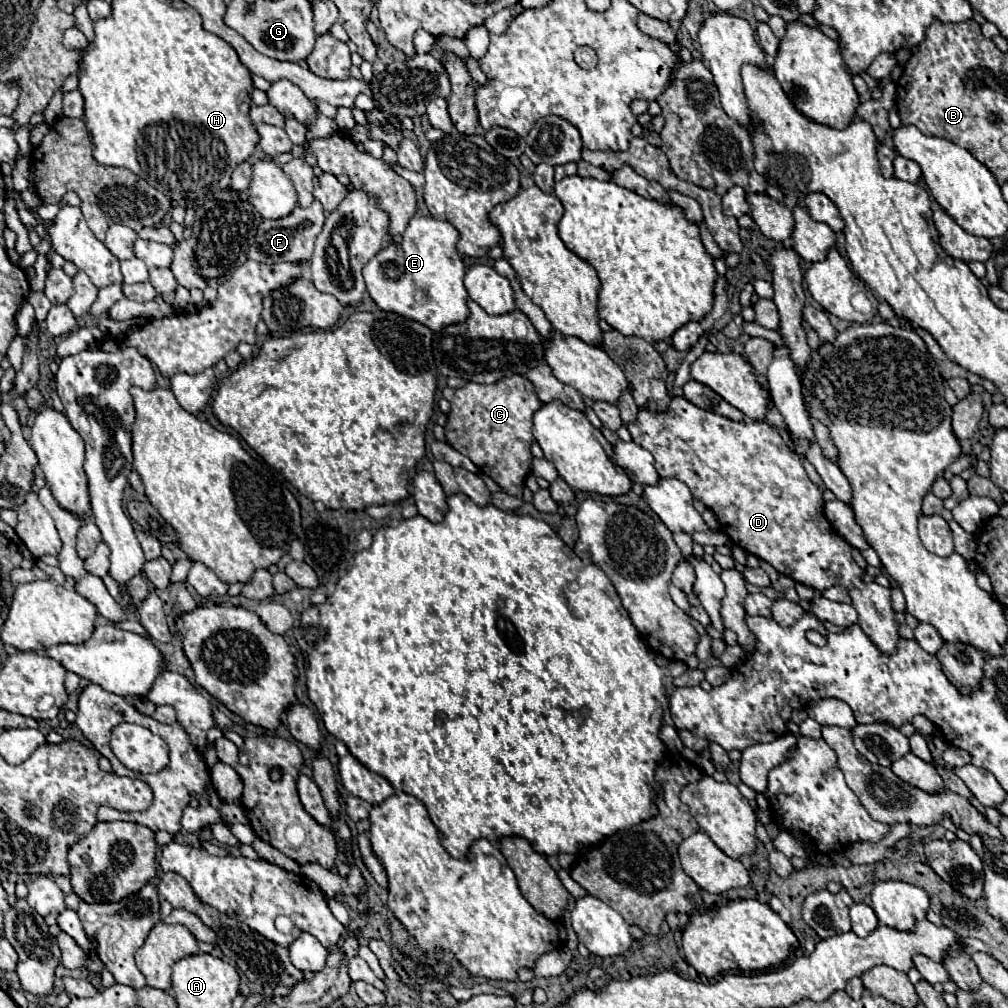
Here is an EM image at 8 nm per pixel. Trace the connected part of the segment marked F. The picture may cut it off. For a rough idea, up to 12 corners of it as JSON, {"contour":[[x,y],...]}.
{"contour":[[320,201],[262,221],[248,259],[310,261],[324,227]]}

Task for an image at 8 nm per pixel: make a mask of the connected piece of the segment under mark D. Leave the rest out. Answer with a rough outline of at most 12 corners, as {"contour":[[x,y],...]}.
{"contour":[[672,397],[626,427],[734,545],[844,587],[886,655],[890,589],[864,581],[822,491],[766,421]]}

